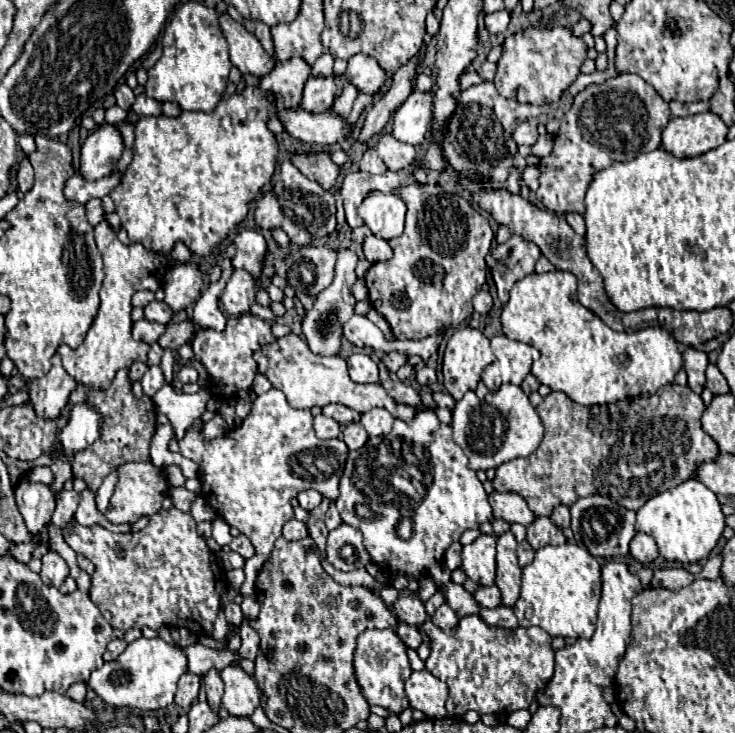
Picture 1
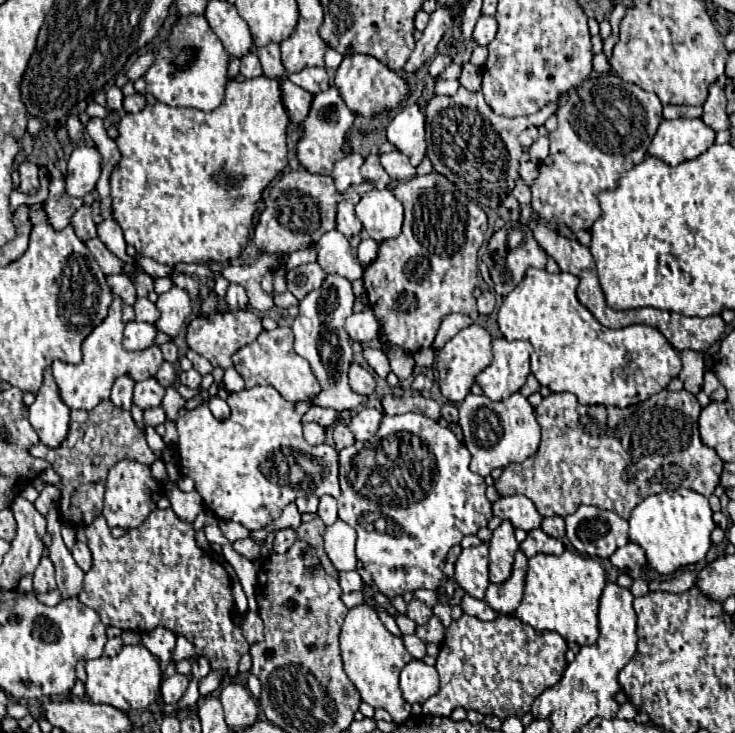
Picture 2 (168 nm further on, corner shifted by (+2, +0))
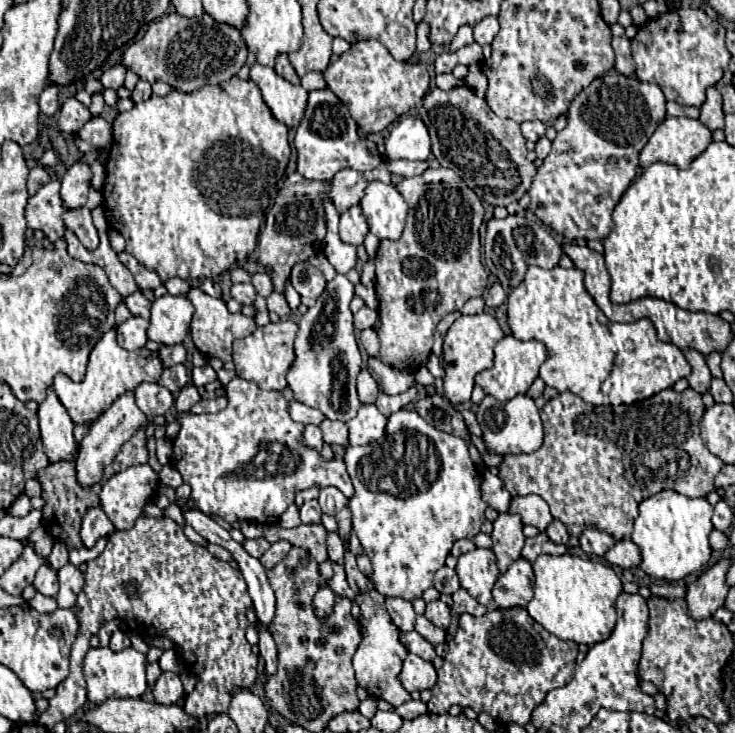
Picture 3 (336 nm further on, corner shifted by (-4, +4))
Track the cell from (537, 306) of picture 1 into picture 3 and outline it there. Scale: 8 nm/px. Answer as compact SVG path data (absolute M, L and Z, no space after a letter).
M528 268L522 284L508 296L508 324L516 338L534 338L546 346L548 358L540 366L546 386L558 392L570 390L594 406L640 402L690 374L682 350L662 342L648 318L632 324L610 322L586 292L584 274L578 268Z

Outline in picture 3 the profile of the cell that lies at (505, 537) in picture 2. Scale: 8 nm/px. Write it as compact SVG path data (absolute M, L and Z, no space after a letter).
M500 514L494 522L492 532L492 552L496 554L496 564L500 574L520 558L522 546L524 546L524 534L522 534L522 522L516 514Z

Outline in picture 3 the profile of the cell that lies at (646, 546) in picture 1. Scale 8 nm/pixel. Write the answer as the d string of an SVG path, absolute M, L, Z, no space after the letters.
M620 540L616 542L604 556L612 566L620 566L620 568L634 568L640 566L642 562L642 554L640 548L632 542L632 540Z

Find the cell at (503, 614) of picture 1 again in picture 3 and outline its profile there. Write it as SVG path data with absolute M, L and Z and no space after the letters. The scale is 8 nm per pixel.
M460 588L454 596L454 612L456 614L472 614L472 616L484 616L486 606L482 606L476 598L472 598L464 588Z

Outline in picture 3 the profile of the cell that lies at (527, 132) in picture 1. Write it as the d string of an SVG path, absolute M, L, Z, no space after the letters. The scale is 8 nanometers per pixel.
M532 120L532 122L524 122L522 124L522 134L524 134L524 138L528 142L540 140L544 136L544 132L546 132L546 124L540 122L540 120Z

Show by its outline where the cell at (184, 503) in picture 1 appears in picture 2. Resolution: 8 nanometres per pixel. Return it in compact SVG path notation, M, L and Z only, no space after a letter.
M168 482L168 500L172 504L174 514L186 522L194 522L196 516L204 510L204 504L202 504L202 498L198 496L198 492L186 494L186 492L178 490L174 482Z

